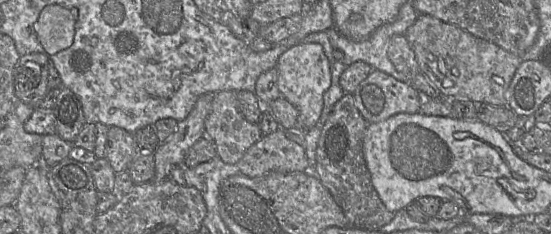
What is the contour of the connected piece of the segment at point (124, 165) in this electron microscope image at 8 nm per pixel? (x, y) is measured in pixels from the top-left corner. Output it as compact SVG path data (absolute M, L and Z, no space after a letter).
M109 126L105 145L105 158L115 173L128 171L140 150L133 133L117 126Z

